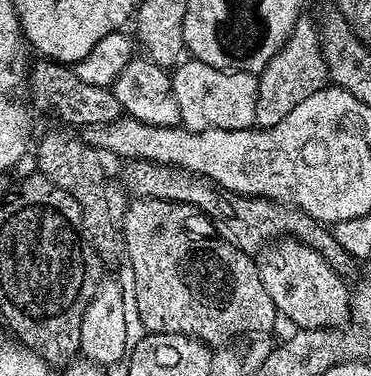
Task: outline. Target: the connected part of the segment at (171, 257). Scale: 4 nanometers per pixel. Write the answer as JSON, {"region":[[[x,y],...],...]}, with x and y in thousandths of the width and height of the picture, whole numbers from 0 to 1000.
{"region":[[[396,521],[348,537],[340,566],[323,574],[323,638],[334,652],[334,681],[350,689],[350,723],[361,731],[356,819],[372,827],[372,851],[394,870],[396,886],[523,894],[558,920],[598,920],[644,894],[736,886],[755,832],[722,771],[712,771],[701,718],[677,673],[652,670],[596,628],[569,622],[555,577],[515,543]]]}

